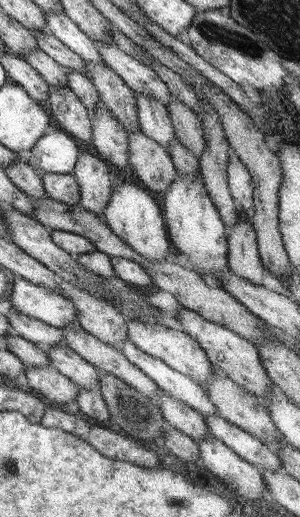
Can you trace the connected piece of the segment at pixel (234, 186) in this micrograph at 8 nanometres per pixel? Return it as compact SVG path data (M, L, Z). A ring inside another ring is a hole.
M230 151L230 159L227 162L227 181L230 194L238 202L240 212L251 215L253 210L253 182L248 169L235 151Z

